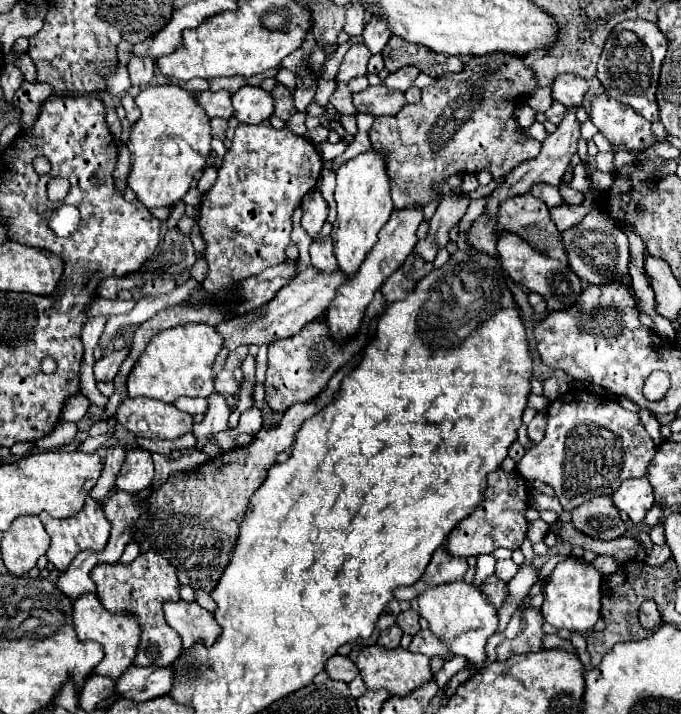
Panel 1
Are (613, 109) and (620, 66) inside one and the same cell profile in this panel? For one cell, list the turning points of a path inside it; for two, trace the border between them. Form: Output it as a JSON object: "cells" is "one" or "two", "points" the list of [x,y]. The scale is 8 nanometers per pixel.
{"cells":"two","points":[[603,92],[607,93],[611,98],[620,100],[623,104],[633,108],[645,120],[652,123]]}

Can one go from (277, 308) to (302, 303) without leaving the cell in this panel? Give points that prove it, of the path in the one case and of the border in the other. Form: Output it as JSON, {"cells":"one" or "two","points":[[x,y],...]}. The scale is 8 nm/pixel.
{"cells":"one","points":[[290,306]]}

